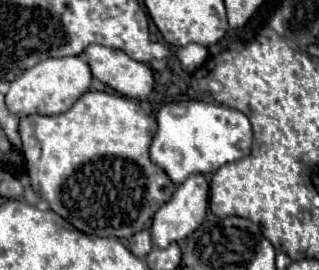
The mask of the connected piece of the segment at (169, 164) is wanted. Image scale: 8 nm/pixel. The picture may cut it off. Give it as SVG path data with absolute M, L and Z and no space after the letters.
M179 101L163 105L157 113L157 135L151 143L151 161L155 161L173 183L183 183L193 173L213 173L225 163L243 159L251 153L253 133L249 119L231 107L205 101Z

